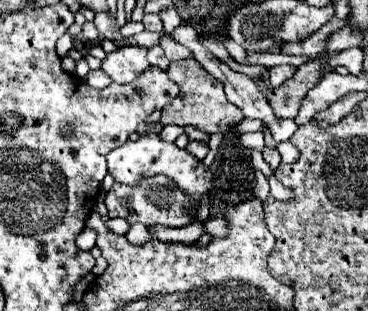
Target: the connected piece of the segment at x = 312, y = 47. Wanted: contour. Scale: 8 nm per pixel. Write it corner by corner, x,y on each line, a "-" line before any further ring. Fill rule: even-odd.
333,17
327,25
323,25
319,31
315,31
309,39
305,41
297,41
297,43
289,43
283,53
287,55
307,55
307,57
317,57
319,53
325,51
325,43
331,37
331,33
335,33
337,29
343,29
347,25
347,19
337,19

